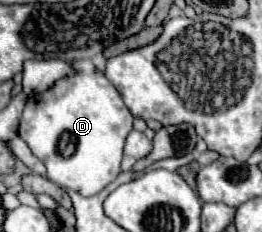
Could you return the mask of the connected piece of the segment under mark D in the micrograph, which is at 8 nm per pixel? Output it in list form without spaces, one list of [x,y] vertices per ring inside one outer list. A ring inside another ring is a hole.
[[[90,59],[68,63],[74,69],[72,75],[58,79],[50,89],[26,99],[18,135],[42,159],[50,181],[90,197],[118,177],[124,141],[132,131],[134,117],[116,87]]]

